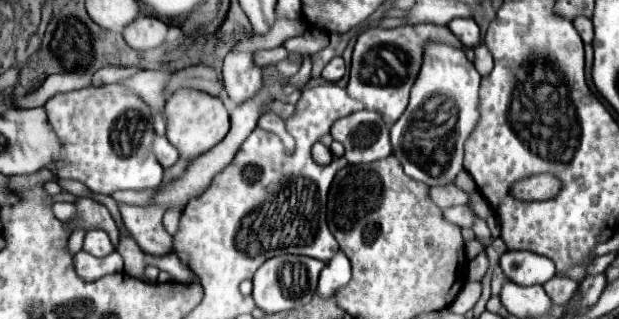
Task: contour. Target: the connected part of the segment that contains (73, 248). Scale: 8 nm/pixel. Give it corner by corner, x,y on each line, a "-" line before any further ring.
77,229
77,233
71,233
69,243
67,243
67,251
69,251
71,255
75,255
75,253
79,253
79,251
81,251
83,237
85,237
85,231
83,231
83,229

